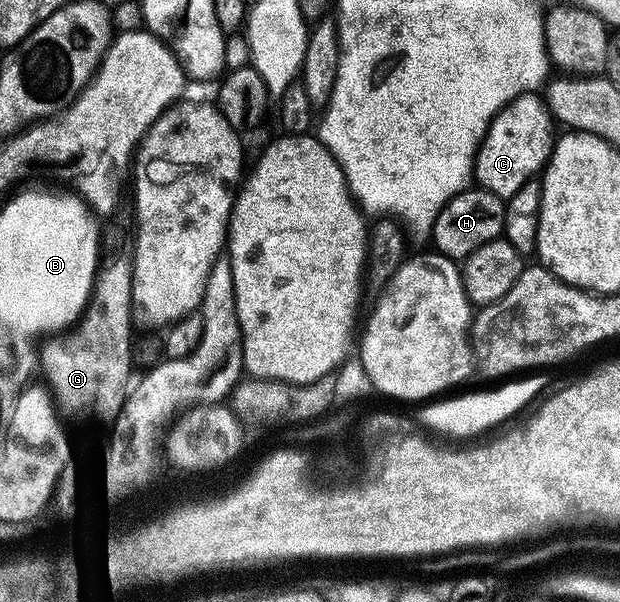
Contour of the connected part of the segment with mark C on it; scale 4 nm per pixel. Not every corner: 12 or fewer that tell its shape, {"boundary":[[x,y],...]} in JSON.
{"boundary":[[535,92],[498,110],[474,158],[509,198],[547,166],[553,118]]}

